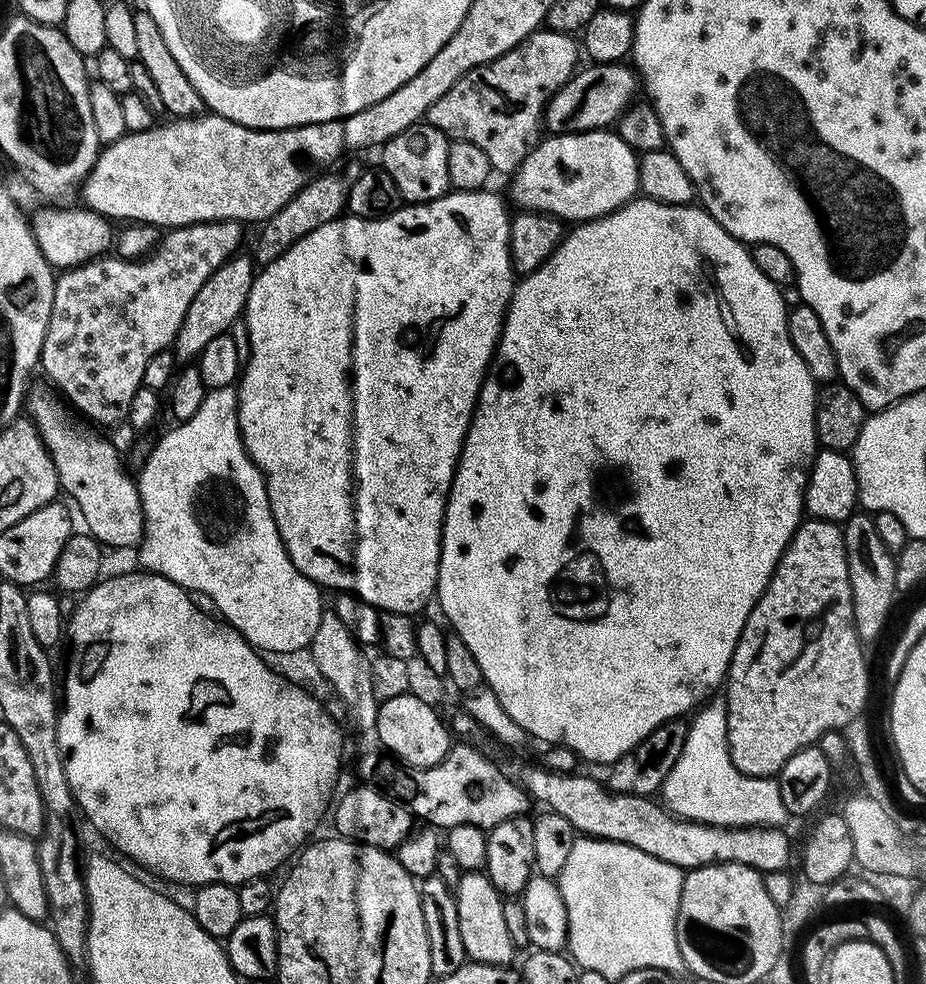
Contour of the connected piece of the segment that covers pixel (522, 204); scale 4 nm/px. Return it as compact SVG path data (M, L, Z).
M615 131L566 132L547 138L511 173L511 203L517 209L545 212L565 222L587 222L616 212L637 195L637 153Z

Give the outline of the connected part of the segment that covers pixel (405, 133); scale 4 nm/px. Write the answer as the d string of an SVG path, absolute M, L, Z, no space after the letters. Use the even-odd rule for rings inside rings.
M421 122L394 134L379 149L379 167L383 168L390 178L394 178L394 186L398 186L401 201L408 204L428 204L450 191L449 139L442 130Z

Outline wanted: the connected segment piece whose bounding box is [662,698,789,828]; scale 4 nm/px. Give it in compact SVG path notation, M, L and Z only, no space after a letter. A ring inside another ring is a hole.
M709 699L691 717L693 720L688 724L688 737L682 746L681 756L664 780L663 803L669 812L685 820L694 820L698 824L713 824L719 828L779 828L785 823L783 820L789 819L786 806L782 802L780 785L767 776L747 776L736 769L728 749L728 706L723 699L716 699Z

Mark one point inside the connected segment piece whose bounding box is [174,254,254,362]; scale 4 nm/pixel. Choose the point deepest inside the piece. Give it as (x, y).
(221, 302)

